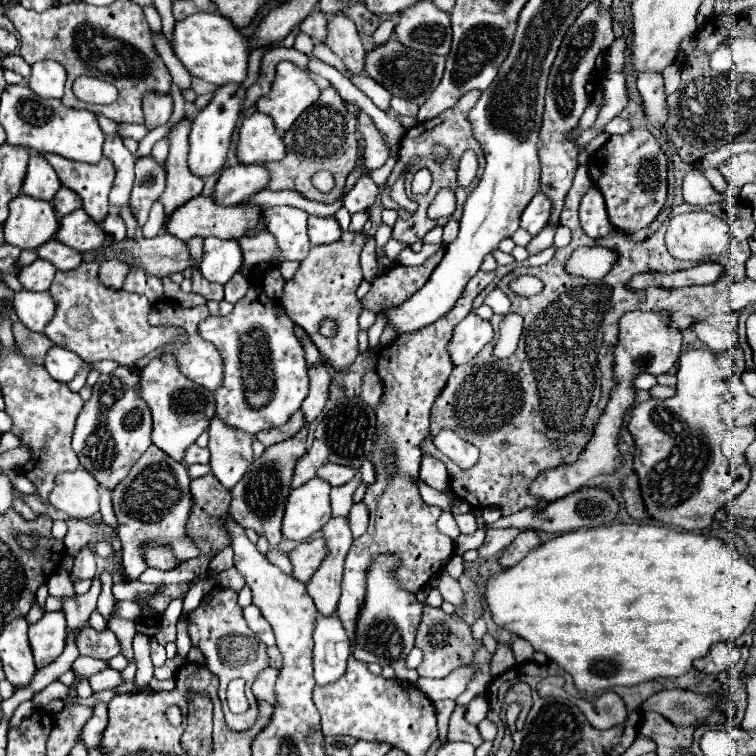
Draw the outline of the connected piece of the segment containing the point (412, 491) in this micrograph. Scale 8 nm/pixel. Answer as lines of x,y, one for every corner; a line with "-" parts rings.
477,272
467,283
461,297
453,308
437,322
420,330
397,336
385,350
379,352
377,374
383,382
383,398
377,410
377,428
383,426
373,448
373,464
377,482
367,488
365,502
371,510
367,532
357,538
345,560
345,576
341,584
339,618
353,640
355,618
365,594
365,572
373,556
383,552
395,552
401,556
403,566
397,570
397,580
405,590
417,592
421,586
441,572
453,556
453,540
437,530
437,518
441,508
427,506
421,500
417,486
411,482
421,466
421,442
429,436
431,406
443,392
453,364
447,354
447,342
451,340
454,327
473,310
473,298
495,278
495,272

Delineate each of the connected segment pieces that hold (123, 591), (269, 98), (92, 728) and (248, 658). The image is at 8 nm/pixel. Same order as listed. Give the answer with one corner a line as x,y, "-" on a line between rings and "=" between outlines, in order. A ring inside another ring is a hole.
139,580
133,582
121,581
113,583
112,590
117,601
134,600
138,594
152,594
156,592
163,584
145,584
=
279,62
271,92
265,98
259,98
257,110
269,114
279,132
287,132
297,116
309,108
309,104
317,102
319,96
321,90
307,70
293,62
=
97,704
95,708
93,708
93,716
91,716
91,720
85,724
85,728
83,728
83,744
85,744
85,748
87,750
93,750
95,746
99,746
99,742
101,742
101,732
105,732
103,728
105,728
105,724
107,724
107,706
105,704
=
219,588
215,590
213,600
209,602
209,606
199,606
195,612
191,612
189,616
189,636
193,646
199,646
205,660
207,660
207,668
219,676
221,686
219,686
219,698
223,704
223,712
225,718
229,722
229,728
233,730
245,730
249,726
253,726
259,718
259,708
257,708
257,698
251,692
251,684
257,678
259,672
263,672
265,668
269,668
269,656
267,656
267,646
255,638
255,634
251,632
251,628
247,626
243,614
241,614
241,606
237,604
237,592
233,590
225,590
-
235,678
247,678
247,686
245,686
245,694
249,698
249,710
243,714
233,714
227,706
227,698
225,698
225,688
231,680

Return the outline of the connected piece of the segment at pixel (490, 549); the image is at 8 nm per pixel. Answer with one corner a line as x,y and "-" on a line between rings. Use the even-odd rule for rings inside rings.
507,528
507,530
487,530
485,542
477,550
479,552
479,560
487,560
487,558
503,552
515,540
517,534
519,534
519,530
513,530
513,528

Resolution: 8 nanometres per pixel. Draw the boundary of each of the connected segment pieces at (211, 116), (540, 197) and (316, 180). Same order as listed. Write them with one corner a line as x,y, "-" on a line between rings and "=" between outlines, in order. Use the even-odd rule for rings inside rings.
225,84
215,90
213,100
195,116
189,134
189,170
199,178
209,178
223,170
231,146
231,134
241,112
245,90
239,84
=
537,192
521,216
521,228
527,230
531,236
537,236
549,220
549,208
549,198
543,192
=
317,172
313,176
313,184
321,190
321,192
329,192
333,188
333,176
329,172

